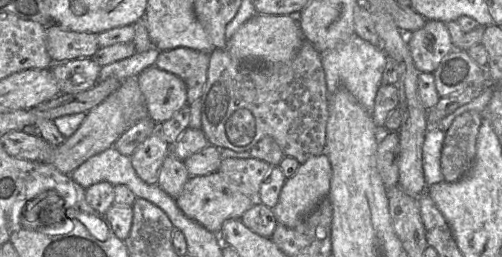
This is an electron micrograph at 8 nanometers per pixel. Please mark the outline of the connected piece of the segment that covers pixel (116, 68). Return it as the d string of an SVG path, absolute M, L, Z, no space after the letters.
M153 47L143 53L134 53L132 56L116 61L101 68L98 82L102 82L109 77L125 80L129 77L137 77L144 69L156 66L156 60L160 51Z

